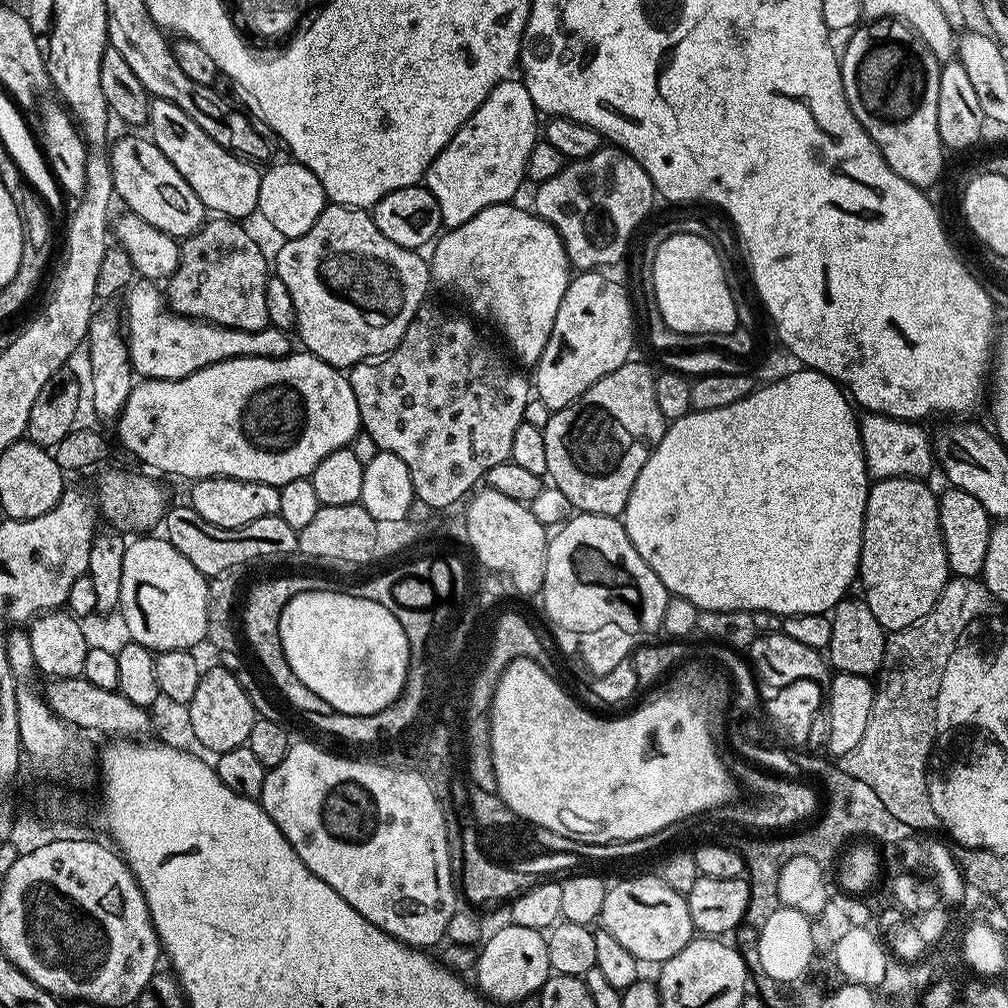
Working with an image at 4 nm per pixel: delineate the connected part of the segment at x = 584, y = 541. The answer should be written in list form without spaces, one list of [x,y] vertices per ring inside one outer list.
[[[581,512],[565,519],[551,533],[542,589],[543,615],[554,616],[568,628],[596,628],[596,624],[624,624],[624,628],[662,629],[668,588],[650,570],[614,516]]]

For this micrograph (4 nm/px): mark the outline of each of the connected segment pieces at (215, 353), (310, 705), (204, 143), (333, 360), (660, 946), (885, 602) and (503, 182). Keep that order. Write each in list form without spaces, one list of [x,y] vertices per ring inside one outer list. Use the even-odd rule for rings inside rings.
[[[137,279],[123,293],[122,324],[126,329],[128,360],[137,377],[146,380],[181,380],[206,366],[214,366],[223,360],[239,356],[282,358],[293,351],[294,344],[288,341],[289,333],[283,328],[266,327],[257,332],[237,328],[224,328],[206,320],[191,320],[180,316],[166,303],[155,283]]]
[[[296,574],[276,576],[273,580],[264,580],[261,584],[254,585],[244,600],[244,636],[248,639],[261,670],[268,675],[269,682],[284,695],[284,700],[290,707],[297,708],[304,714],[326,715],[330,712],[328,704],[322,702],[322,698],[318,698],[318,694],[314,694],[314,690],[310,690],[310,686],[306,686],[306,682],[294,674],[294,670],[290,670],[290,662],[286,662],[286,654],[282,650],[278,622],[286,602],[290,602],[290,598],[297,594]]]
[[[153,99],[148,109],[146,128],[147,131],[152,131],[150,133],[152,143],[158,146],[158,150],[162,150],[162,154],[166,154],[166,158],[170,158],[174,170],[178,170],[178,174],[186,178],[190,190],[198,194],[198,198],[204,203],[209,213],[219,214],[221,217],[240,222],[245,219],[243,216],[248,216],[251,212],[255,213],[259,209],[258,190],[260,189],[261,169],[256,169],[259,167],[255,163],[241,160],[233,152],[227,152],[225,148],[218,146],[218,142],[214,142],[214,138],[210,138],[210,134],[206,134],[206,130],[202,130],[202,126],[198,126],[198,122],[190,118],[190,114],[186,114],[186,110],[174,106],[174,102],[169,100]]]
[[[333,203],[322,210],[318,222],[306,234],[283,243],[276,252],[276,260],[274,256],[274,276],[290,294],[294,332],[300,335],[304,343],[301,345],[307,351],[330,366],[351,370],[356,364],[371,362],[396,349],[402,334],[406,334],[406,326],[410,326],[420,305],[425,303],[424,295],[430,285],[430,264],[420,257],[419,251],[390,242],[365,209]]]
[[[659,875],[632,876],[629,880],[618,881],[616,885],[613,883],[602,902],[599,923],[603,931],[614,934],[614,938],[645,965],[663,964],[694,939],[685,893],[670,890]]]
[[[910,476],[886,477],[877,479],[868,490],[858,584],[864,587],[862,598],[870,606],[874,618],[878,618],[889,633],[899,632],[930,615],[950,579],[940,529],[940,502],[937,493],[932,493],[926,484],[923,479]]]
[[[509,78],[490,90],[482,106],[450,138],[423,179],[438,202],[445,229],[462,226],[474,214],[511,201],[519,184],[526,179],[526,162],[530,162],[530,152],[538,139],[536,119],[538,113],[523,79]]]

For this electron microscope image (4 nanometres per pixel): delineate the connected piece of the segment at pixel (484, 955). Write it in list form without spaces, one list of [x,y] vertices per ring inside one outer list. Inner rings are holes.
[[[513,923],[506,924],[493,935],[491,933],[479,949],[475,980],[479,991],[493,1003],[518,1002],[530,994],[539,993],[552,975],[546,940],[541,929],[519,927]]]

